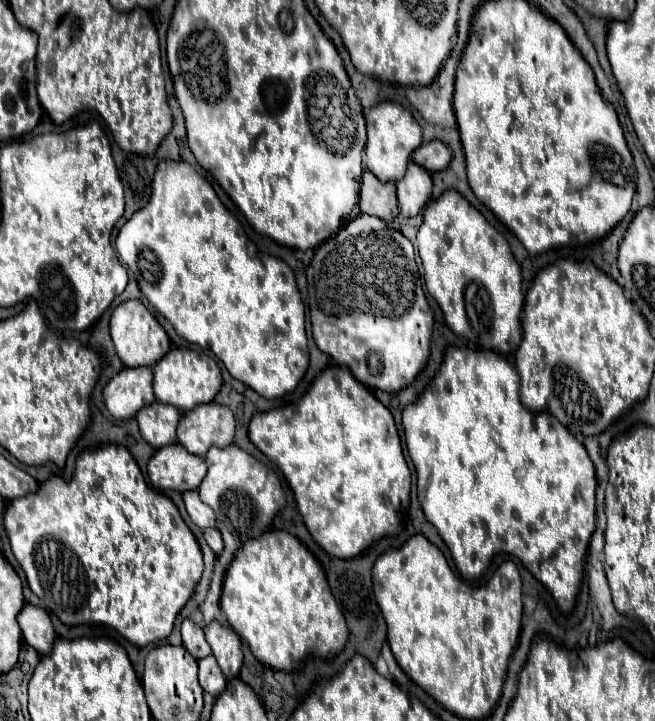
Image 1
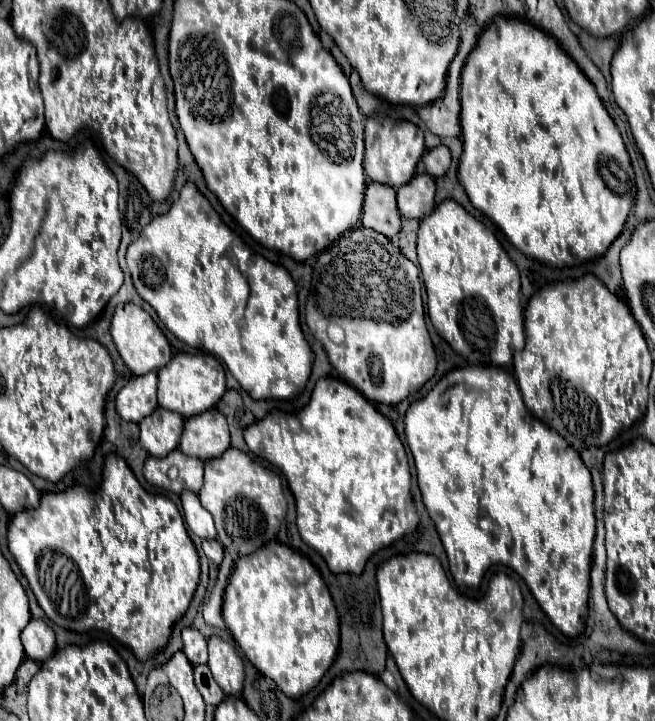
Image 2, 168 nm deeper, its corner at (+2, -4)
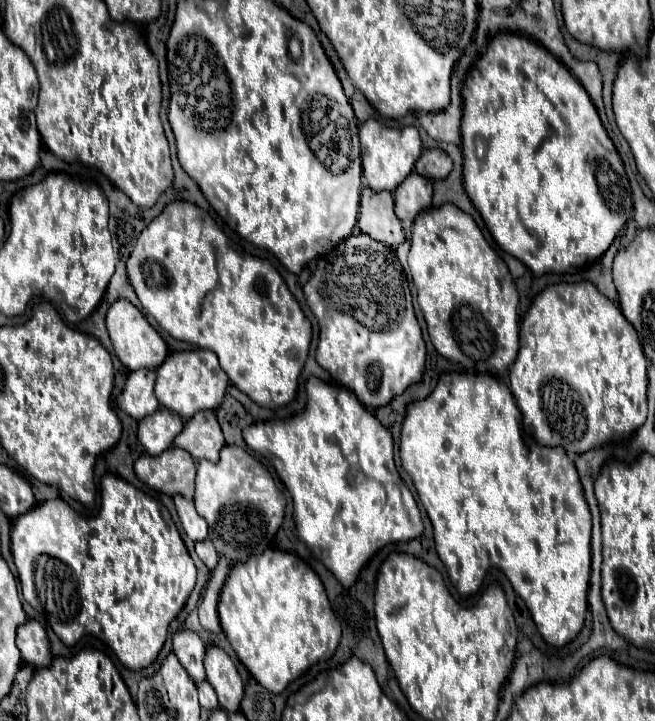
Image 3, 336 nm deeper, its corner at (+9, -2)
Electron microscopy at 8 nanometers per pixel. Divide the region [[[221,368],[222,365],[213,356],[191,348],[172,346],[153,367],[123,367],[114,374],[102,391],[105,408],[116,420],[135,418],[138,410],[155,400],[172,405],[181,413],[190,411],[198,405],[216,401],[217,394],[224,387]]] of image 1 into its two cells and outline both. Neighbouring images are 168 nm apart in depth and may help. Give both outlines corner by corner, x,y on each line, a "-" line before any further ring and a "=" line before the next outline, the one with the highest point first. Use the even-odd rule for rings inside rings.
172,346
168,353
153,365
153,392
155,400
166,405
172,405
179,409
181,413
190,411
198,405
216,401
217,394
222,392
224,387
221,368
222,365
213,356
203,354
202,352
199,353
191,348
=
123,367
109,381
102,395
105,408
116,420
135,418
138,410
155,401
153,367

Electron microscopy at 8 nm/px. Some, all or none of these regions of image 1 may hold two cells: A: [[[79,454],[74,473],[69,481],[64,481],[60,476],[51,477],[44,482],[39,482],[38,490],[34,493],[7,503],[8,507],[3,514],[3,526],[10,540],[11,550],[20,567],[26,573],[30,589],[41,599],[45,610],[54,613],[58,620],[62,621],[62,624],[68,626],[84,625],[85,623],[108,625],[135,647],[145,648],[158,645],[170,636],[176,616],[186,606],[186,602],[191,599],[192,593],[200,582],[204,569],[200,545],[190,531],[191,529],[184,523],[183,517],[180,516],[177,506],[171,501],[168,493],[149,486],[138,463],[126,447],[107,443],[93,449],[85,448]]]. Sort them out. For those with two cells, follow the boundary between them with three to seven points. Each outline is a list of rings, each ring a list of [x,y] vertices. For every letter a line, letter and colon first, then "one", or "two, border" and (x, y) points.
A: one

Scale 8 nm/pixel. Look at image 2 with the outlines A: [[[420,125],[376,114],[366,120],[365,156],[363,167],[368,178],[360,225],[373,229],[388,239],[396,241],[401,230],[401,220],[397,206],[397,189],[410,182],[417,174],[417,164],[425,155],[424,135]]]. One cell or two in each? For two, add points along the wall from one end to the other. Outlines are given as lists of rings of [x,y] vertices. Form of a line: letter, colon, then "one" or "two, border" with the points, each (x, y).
A: two, border (368, 181), (381, 182), (396, 190)

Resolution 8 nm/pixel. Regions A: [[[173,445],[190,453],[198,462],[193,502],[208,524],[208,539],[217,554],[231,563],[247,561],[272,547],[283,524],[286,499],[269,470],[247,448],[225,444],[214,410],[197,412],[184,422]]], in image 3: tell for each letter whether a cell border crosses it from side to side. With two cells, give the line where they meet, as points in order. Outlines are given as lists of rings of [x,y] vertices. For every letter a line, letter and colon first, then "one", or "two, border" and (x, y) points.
A: two, border (226, 444), (220, 449), (216, 462), (205, 459), (201, 459), (198, 462)

